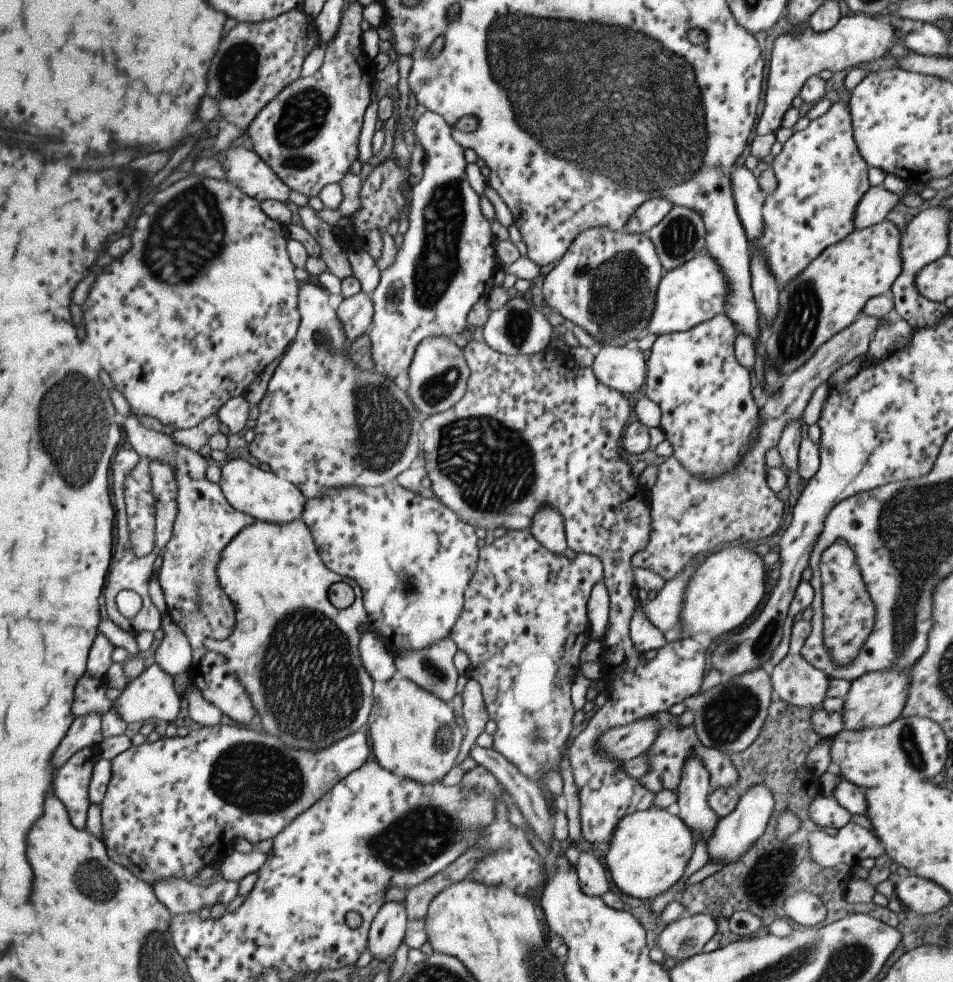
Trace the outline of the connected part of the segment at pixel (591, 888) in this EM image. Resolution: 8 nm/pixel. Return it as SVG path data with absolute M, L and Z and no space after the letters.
M580 852L574 866L580 889L587 896L601 896L609 888L603 866L588 852Z

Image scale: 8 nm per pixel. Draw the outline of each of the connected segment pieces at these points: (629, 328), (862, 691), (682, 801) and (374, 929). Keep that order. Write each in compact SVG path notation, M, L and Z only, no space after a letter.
M591 227L578 234L565 254L543 278L542 296L546 304L559 312L568 326L580 326L595 342L613 346L630 346L645 334L654 307L654 298L662 268L649 237L642 234L613 232L605 227Z
M888 669L887 671L875 671L865 673L850 682L849 690L842 699L840 710L843 721L843 731L862 731L863 729L881 728L891 724L900 716L901 709L906 699L908 684L910 682L910 669Z
M688 757L676 788L677 816L683 821L694 840L707 842L713 834L718 816L709 808L707 797L711 793L708 772L697 757Z
M404 899L401 903L387 901L370 922L366 947L371 958L385 960L401 946L405 932Z

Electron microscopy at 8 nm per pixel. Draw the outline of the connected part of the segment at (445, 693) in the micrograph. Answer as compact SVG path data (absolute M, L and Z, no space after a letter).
M443 637L418 651L395 655L392 661L395 670L402 676L450 703L455 695L455 680L458 677L451 661L455 652L455 643L449 637Z

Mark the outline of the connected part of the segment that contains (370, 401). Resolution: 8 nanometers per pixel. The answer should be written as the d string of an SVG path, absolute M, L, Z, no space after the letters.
M310 279L307 281L297 281L298 291L296 296L296 307L299 313L299 324L288 347L277 359L277 366L269 379L265 389L264 397L258 402L258 416L254 426L254 438L247 444L247 457L255 457L261 464L267 464L270 471L280 479L286 480L297 487L306 499L320 497L330 488L341 487L383 487L387 483L393 482L394 478L404 470L409 468L409 464L417 456L419 448L419 412L412 404L412 400L395 384L387 380L387 377L369 370L358 369L349 358L348 350L344 348L344 334L341 323L335 316L335 310L327 303L328 294L321 288L319 283Z

